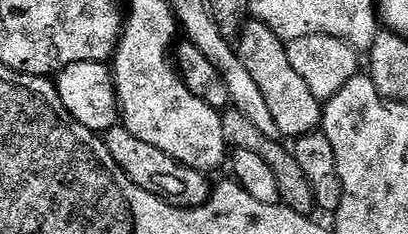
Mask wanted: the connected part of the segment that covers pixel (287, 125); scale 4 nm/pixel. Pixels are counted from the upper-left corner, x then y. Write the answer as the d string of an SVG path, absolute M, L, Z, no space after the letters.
M257 21L243 22L236 39L236 50L244 69L251 74L252 87L262 94L262 103L280 134L297 137L319 130L323 104L316 97L312 97L312 89L308 89L308 85L304 85L300 78L300 73L292 69L292 64L288 62L286 43L278 39L276 33L268 29L268 25Z

